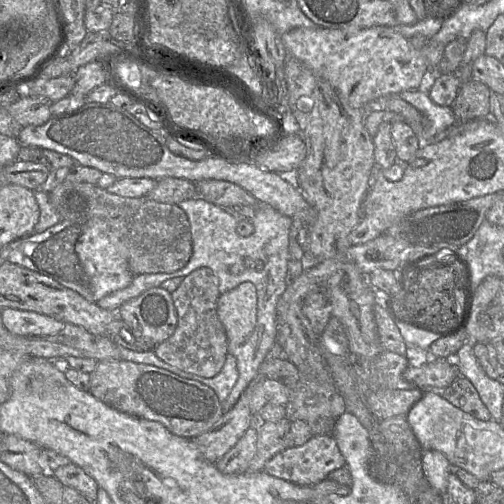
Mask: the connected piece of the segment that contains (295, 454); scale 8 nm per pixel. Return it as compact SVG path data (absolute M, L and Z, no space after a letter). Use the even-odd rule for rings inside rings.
M321 435L313 436L301 446L288 448L276 454L266 463L264 471L296 485L312 486L325 480L332 471L345 465L345 459L333 436Z

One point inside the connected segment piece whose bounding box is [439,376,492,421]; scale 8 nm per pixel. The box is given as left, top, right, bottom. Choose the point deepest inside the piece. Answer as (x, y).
(462, 394)

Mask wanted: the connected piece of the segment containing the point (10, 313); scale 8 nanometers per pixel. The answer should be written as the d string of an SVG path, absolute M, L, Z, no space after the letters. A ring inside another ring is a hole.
M2 308L1 317L8 331L20 336L54 335L65 324L47 315L13 308Z

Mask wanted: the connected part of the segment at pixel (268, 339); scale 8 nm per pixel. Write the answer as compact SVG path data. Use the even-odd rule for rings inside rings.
M196 196L193 199L184 200L177 204L187 215L192 236L192 255L187 264L172 273L149 273L133 277L132 282L126 288L114 291L96 304L103 309L117 312L118 308L126 301L139 296L144 291L160 287L160 285L172 278L185 277L192 271L208 267L213 270L219 281L219 292L223 294L243 282L251 282L257 291L257 322L251 335L234 350L230 350L225 359L221 371L212 378L205 378L196 374L185 372L175 366L167 364L158 358L154 350L134 351L120 347L120 360L133 361L136 363L153 365L168 370L183 378L197 380L212 388L219 400L224 403L224 410L230 410L237 403L238 399L259 374L260 365L266 358L267 353L273 346L277 334L277 313L276 306L278 299L287 288L287 264L289 260L289 231L292 225L292 218L285 216L275 210L267 203L260 202L255 209L255 216L252 218L254 231L250 236L241 237L236 232L239 218L245 218L239 214L233 214L232 209L225 209L221 206L207 202ZM243 264L243 271L239 274L232 274L230 266Z

